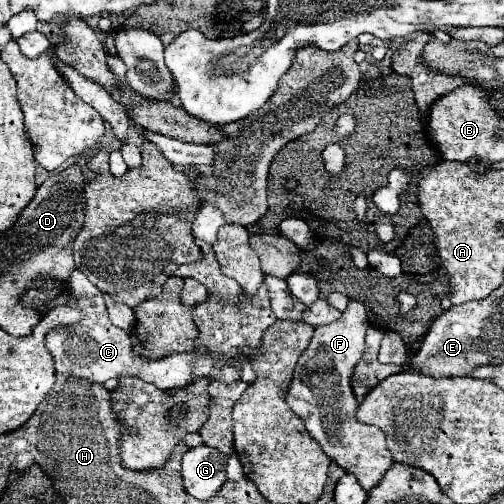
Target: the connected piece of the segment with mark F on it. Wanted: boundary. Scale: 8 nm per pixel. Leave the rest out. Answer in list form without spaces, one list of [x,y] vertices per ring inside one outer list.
[[[349,300],[337,322],[315,328],[311,344],[297,362],[293,382],[287,392],[287,404],[303,418],[305,428],[321,444],[323,452],[339,466],[355,474],[365,490],[371,490],[383,478],[383,472],[387,472],[393,464],[393,456],[379,428],[355,420],[357,398],[351,388],[351,376],[355,364],[363,356],[367,328],[369,322],[365,306],[355,300]]]

